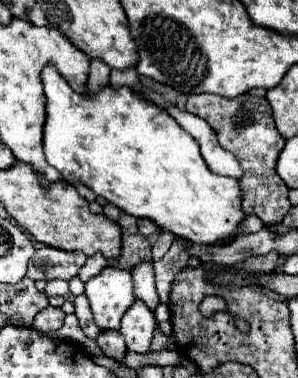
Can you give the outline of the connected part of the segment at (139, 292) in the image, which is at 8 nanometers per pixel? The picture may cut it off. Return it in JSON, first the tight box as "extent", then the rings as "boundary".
{"extent":[132,262,158,312],"boundary":[[[142,262],[132,270],[132,280],[134,280],[134,296],[136,300],[142,300],[152,312],[156,310],[158,294],[154,288],[154,270],[150,262]]]}

